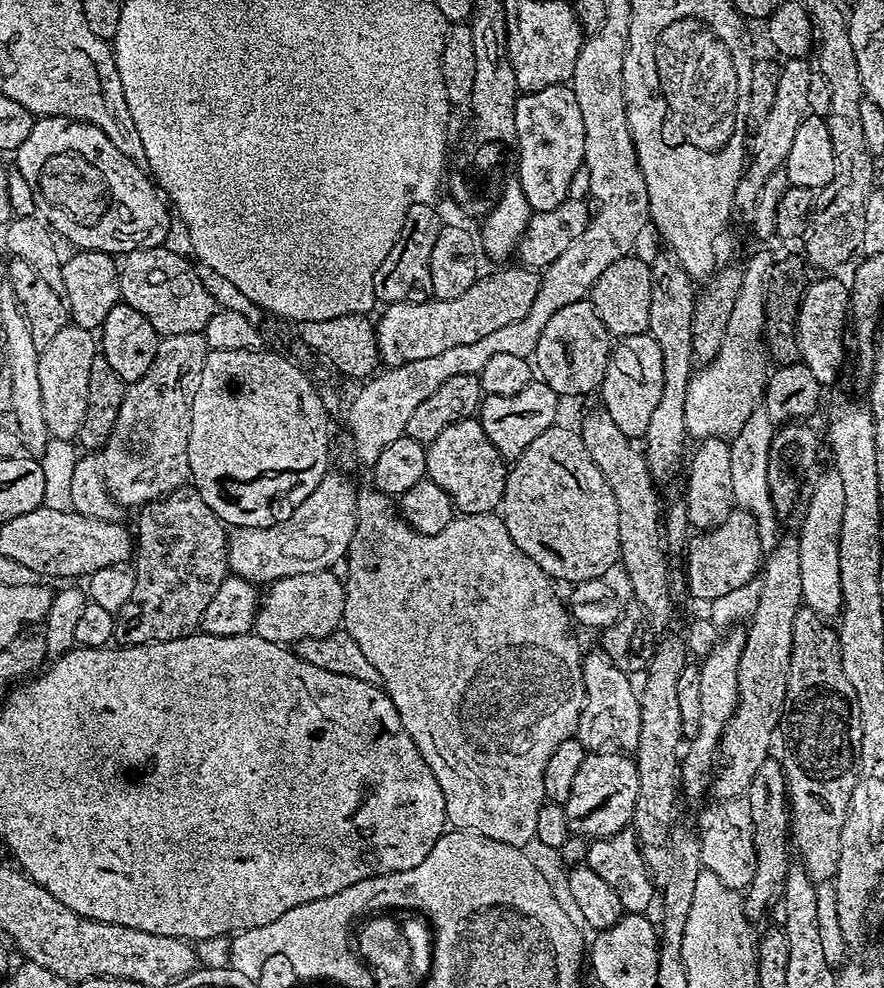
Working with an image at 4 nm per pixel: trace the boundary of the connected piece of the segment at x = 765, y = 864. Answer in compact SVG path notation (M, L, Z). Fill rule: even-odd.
M770 758L758 766L758 774L754 774L754 782L747 790L750 802L750 822L754 822L754 850L756 865L754 878L743 893L744 909L749 921L756 922L763 912L772 908L772 903L779 901L784 895L784 879L788 877L790 863L790 801L788 798L788 779L784 773L784 765L779 759Z

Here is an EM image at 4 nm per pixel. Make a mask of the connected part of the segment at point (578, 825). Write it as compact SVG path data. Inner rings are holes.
M601 750L588 752L585 755L582 767L578 769L578 775L574 778L574 786L570 790L570 798L564 804L564 813L568 823L568 831L571 835L585 838L599 838L613 836L629 827L634 814L634 802L638 802L638 770L635 759L631 755L619 750Z

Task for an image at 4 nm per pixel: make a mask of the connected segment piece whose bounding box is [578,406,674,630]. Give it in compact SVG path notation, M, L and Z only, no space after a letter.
M596 406L593 412L584 416L584 421L578 424L578 431L590 458L594 458L594 466L602 470L610 490L614 494L614 502L618 502L618 542L620 543L619 563L624 564L624 572L628 575L628 584L632 587L631 595L644 607L644 614L653 629L664 628L672 620L672 603L674 597L670 587L670 567L668 560L664 557L665 545L662 543L662 504L660 508L660 496L658 486L652 481L652 475L648 469L648 463L643 451L636 448L633 441L618 426L614 426L614 418L604 411L603 407Z

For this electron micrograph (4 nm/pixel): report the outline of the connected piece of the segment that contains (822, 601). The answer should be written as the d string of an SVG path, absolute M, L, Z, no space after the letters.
M828 470L812 488L808 509L798 531L798 562L802 562L802 594L804 604L825 618L839 617L843 607L842 578L838 574L838 538L842 530L842 510L846 507L842 478Z

